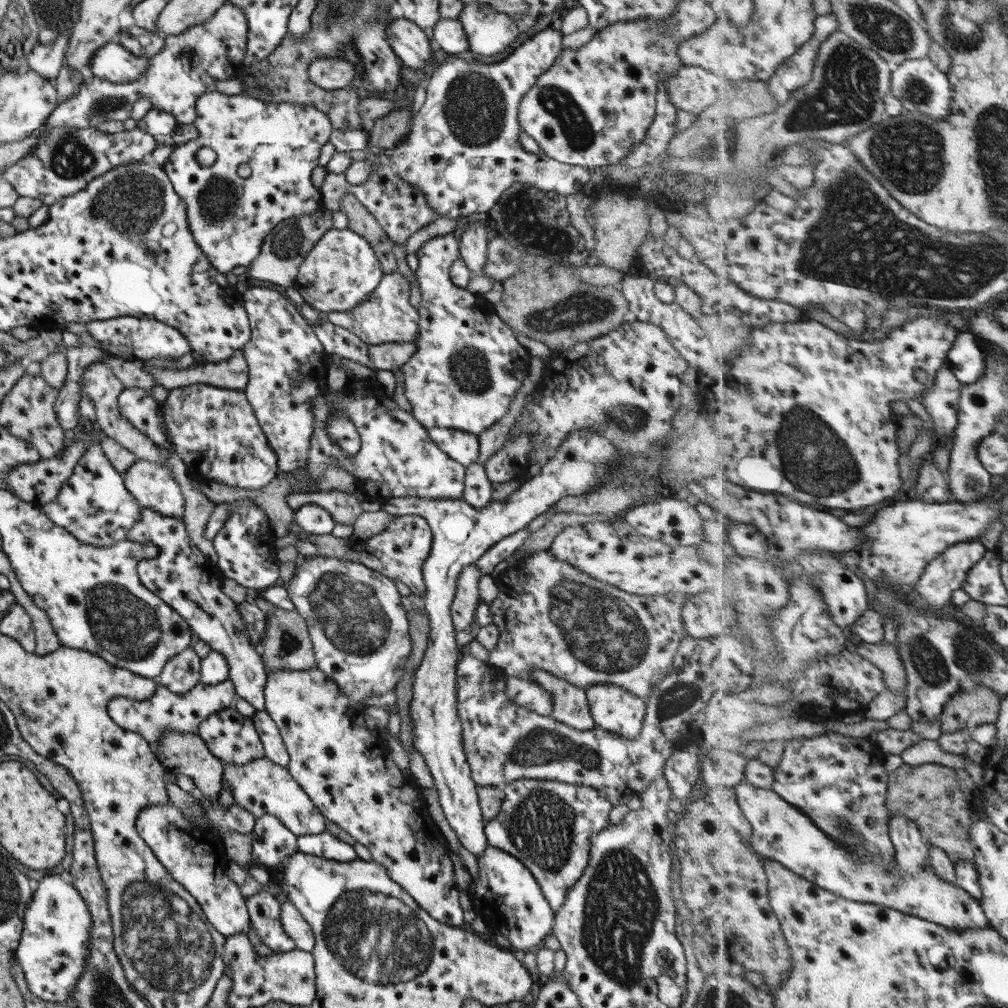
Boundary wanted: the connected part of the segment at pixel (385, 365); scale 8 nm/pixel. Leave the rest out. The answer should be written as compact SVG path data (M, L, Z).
M388 342L379 345L369 345L368 355L376 370L393 371L410 360L410 356L418 350L418 345L412 342Z

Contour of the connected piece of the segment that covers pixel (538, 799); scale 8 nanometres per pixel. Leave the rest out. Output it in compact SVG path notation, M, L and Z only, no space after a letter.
M522 778L522 780L503 785L502 789L505 800L502 801L500 812L485 823L487 842L514 855L528 870L531 870L530 873L538 881L552 909L560 910L564 904L566 892L578 882L578 878L584 874L588 866L591 839L610 824L608 814L613 807L612 802L608 802L604 792L581 783Z

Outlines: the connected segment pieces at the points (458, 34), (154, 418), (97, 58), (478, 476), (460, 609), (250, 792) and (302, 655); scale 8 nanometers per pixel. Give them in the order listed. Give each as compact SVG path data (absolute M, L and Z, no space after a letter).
M441 18L434 26L433 38L436 46L450 55L470 50L469 39L459 19Z
M140 387L125 388L120 392L117 401L122 416L128 418L132 426L142 430L142 434L146 434L156 446L173 450L173 444L158 419L158 403L148 390Z
M118 42L102 46L90 62L88 77L102 78L112 84L138 81L148 70L148 57L138 57Z
M472 462L466 469L463 500L476 509L484 509L492 501L492 482L487 478L485 468L480 462Z
M476 564L466 566L458 576L457 590L451 604L451 616L454 632L468 630L476 614L478 604L481 604L479 582L482 577L481 570Z
M266 758L254 760L244 766L223 763L222 767L224 767L222 788L228 786L233 802L240 807L246 807L256 819L264 814L274 815L297 836L320 834L326 831L326 817L322 816L304 789L292 778L287 768L273 764Z
M274 605L273 614L267 620L266 640L262 642L261 659L266 672L272 669L308 670L316 666L312 639L305 619L296 610L285 610Z

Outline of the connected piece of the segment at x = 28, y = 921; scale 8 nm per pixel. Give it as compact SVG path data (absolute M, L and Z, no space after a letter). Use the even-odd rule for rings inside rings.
M52 874L34 884L32 902L22 919L24 928L20 946L13 952L24 971L28 988L46 1003L70 1004L69 994L82 973L90 951L88 943L92 916L88 904L72 882L64 880L60 874Z

